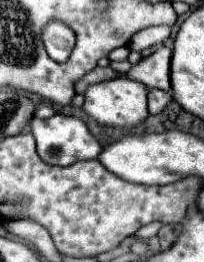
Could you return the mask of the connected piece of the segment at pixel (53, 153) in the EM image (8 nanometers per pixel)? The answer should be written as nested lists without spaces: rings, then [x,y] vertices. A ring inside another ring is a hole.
[[[56,114],[52,118],[34,118],[32,120],[32,136],[36,138],[36,148],[38,154],[44,162],[54,164],[54,166],[68,166],[74,164],[76,160],[90,160],[96,158],[100,154],[100,142],[92,136],[92,132],[88,130],[86,122],[76,118],[76,116],[64,116],[64,114]]]

